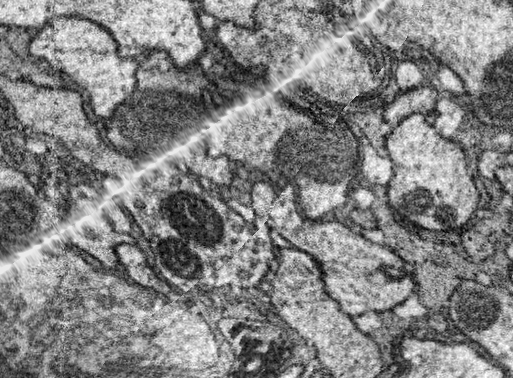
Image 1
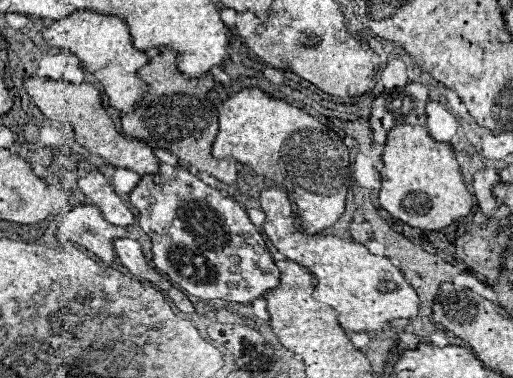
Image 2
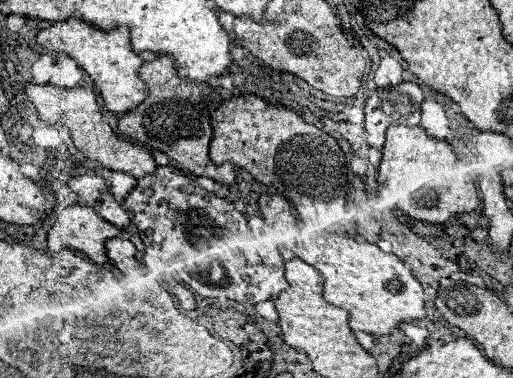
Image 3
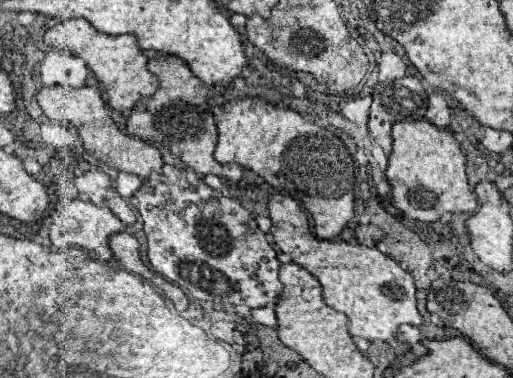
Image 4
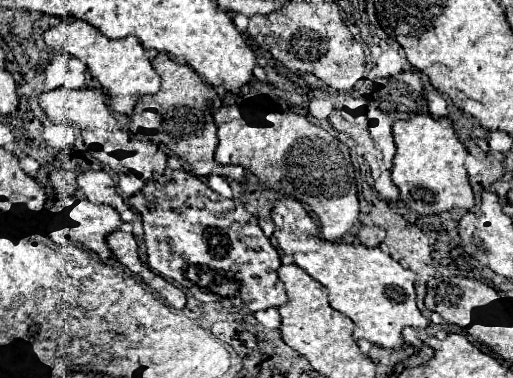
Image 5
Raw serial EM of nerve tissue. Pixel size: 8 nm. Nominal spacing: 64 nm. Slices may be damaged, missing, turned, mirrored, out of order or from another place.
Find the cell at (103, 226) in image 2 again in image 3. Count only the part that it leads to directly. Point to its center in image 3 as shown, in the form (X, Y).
(80, 227)

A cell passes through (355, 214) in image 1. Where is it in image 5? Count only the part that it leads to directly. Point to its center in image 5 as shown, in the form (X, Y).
(371, 237)

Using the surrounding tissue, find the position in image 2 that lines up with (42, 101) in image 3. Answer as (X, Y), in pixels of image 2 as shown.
(47, 99)

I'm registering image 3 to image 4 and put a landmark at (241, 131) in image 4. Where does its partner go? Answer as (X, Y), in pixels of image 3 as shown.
(236, 133)

